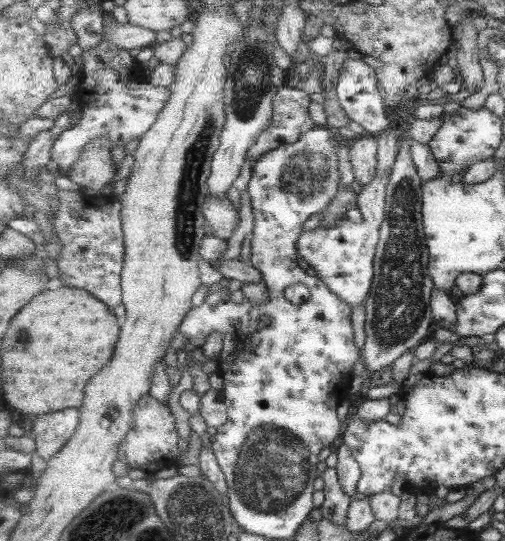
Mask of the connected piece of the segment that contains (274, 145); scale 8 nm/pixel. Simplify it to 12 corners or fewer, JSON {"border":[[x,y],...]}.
{"border":[[309,93],[274,97],[274,122],[249,151],[252,168],[269,151],[297,143],[316,126]]}

